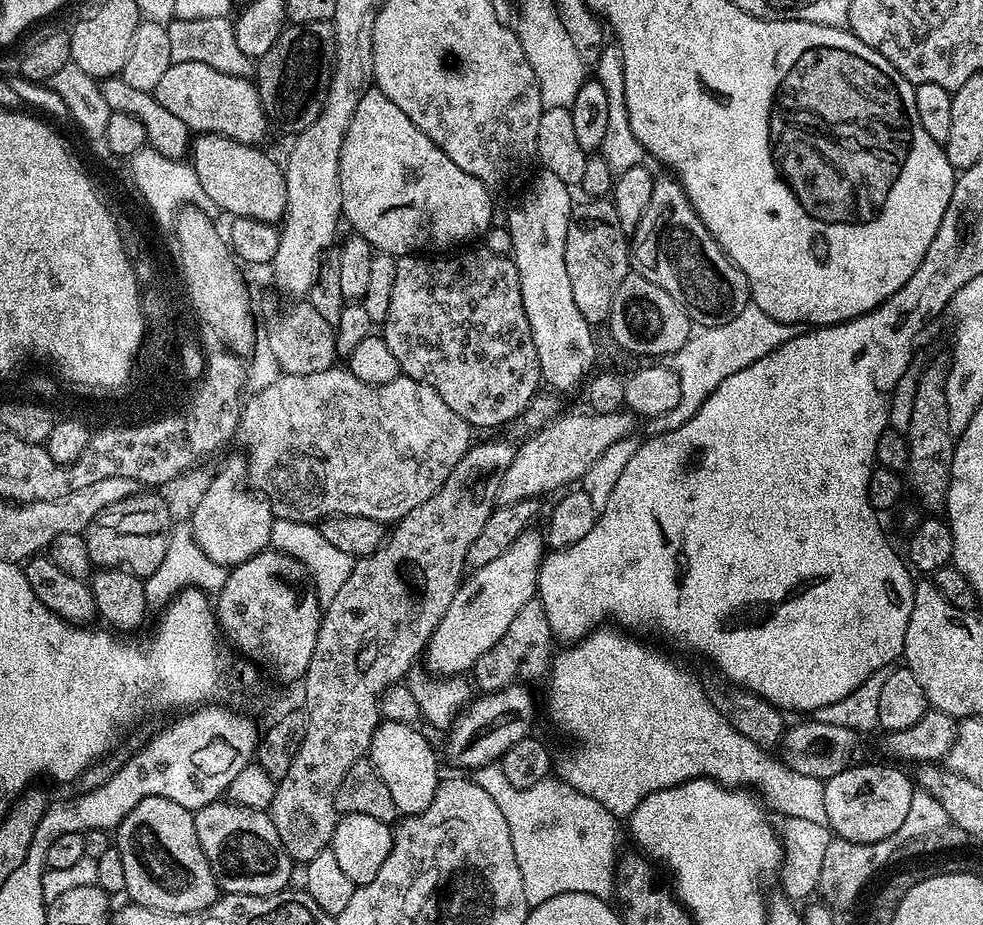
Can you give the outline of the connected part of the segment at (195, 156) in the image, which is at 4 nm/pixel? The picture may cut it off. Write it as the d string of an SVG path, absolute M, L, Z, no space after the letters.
M213 132L197 135L190 149L190 163L206 190L206 198L229 217L249 216L262 222L279 225L286 210L284 169L264 153L263 147L234 142Z

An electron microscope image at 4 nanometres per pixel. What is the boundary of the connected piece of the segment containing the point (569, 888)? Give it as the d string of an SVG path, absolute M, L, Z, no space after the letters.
M499 763L487 764L475 769L474 779L478 782L478 786L482 786L482 790L486 790L486 794L490 794L490 798L494 798L498 810L502 810L502 815L506 818L506 826L510 826L510 842L514 842L514 858L518 858L518 870L522 870L522 886L526 886L526 902L528 905L535 906L554 898L558 894L570 894L571 892L588 892L591 896L601 898L608 898L613 895L618 871L618 851L616 852L616 847L620 844L620 828L616 825L619 824L618 817L610 814L610 810L606 810L606 806L594 802L594 798L586 798L586 794L578 794L578 790L574 790L574 786L570 786L565 780L559 778L549 778L537 782L535 786L526 786L525 788L510 786L510 782L506 782L506 778L502 774Z

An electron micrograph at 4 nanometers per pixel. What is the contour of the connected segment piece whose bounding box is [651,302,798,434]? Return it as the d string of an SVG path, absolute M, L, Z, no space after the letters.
M751 302L744 307L742 314L738 314L738 318L730 318L730 322L722 322L722 326L700 328L688 339L686 346L679 348L671 357L670 366L678 374L678 386L682 386L682 391L674 410L651 417L652 434L678 430L678 426L692 418L698 406L702 406L702 402L706 402L706 398L710 398L710 394L714 394L714 390L718 390L730 374L746 370L746 366L758 362L758 358L770 354L782 346L782 342L790 342L790 338L797 335L797 325L770 318L770 314Z

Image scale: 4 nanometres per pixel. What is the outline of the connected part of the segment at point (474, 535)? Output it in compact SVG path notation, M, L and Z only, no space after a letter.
M484 440L481 444L479 442L473 443L469 447L468 453L458 462L458 466L454 466L450 478L446 478L444 485L433 496L426 498L426 502L422 502L422 506L414 506L414 510L410 510L410 514L406 514L401 520L395 521L391 525L390 535L385 539L384 543L378 546L378 550L374 550L369 556L359 557L353 563L346 582L342 582L338 594L334 594L332 601L323 609L320 618L320 629L318 630L318 642L314 646L314 655L310 658L310 666L306 670L302 681L302 687L304 687L302 709L305 715L308 716L305 737L298 748L298 752L294 754L285 776L277 783L274 802L270 809L272 821L278 830L278 838L282 838L282 846L286 846L286 850L292 856L293 861L307 862L310 858L314 858L314 854L318 854L322 849L331 845L332 835L336 829L338 819L338 813L334 806L334 794L338 790L339 784L342 783L342 778L346 778L346 770L350 770L350 766L354 766L356 760L363 760L368 756L368 747L374 738L374 730L382 723L380 698L384 695L384 690L390 687L391 684L401 683L408 673L413 671L415 664L412 663L419 656L421 659L422 653L427 649L429 638L431 638L438 626L438 622L442 622L442 614L446 614L446 610L450 607L450 602L454 602L454 594L460 589L461 583L466 576L470 546L474 546L474 542L482 534L482 526L486 526L486 522L492 517L492 509L497 507L496 495L498 494L498 486L502 482L502 474L506 470L506 466L510 466L510 462L514 462L515 453L514 444L511 444L508 440Z

